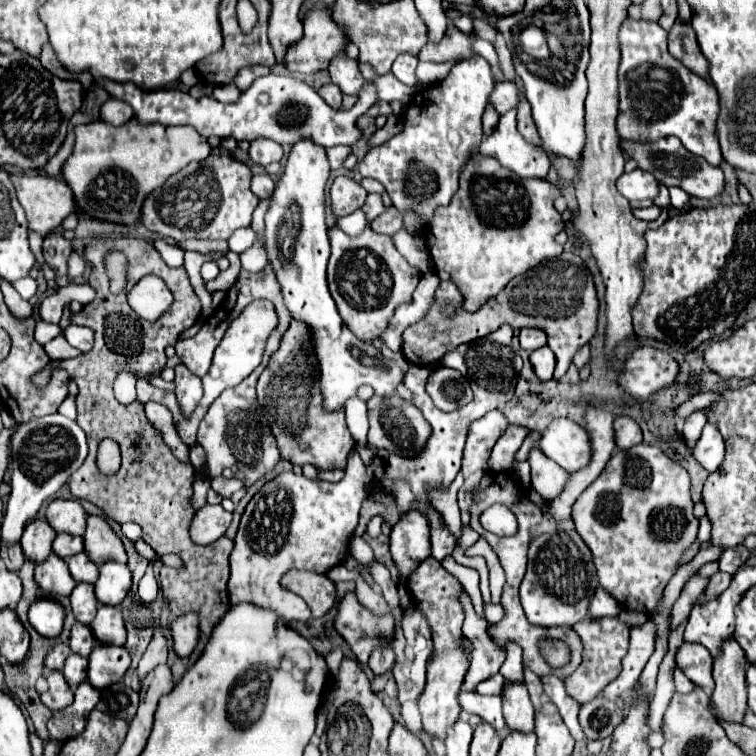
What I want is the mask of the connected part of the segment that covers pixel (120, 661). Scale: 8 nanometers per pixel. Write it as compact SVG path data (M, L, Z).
M96 644L90 654L88 682L96 688L106 688L112 682L122 680L130 666L130 654L124 646Z

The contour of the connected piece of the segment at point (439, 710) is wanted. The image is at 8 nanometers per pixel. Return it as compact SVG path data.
M428 556L412 574L406 578L406 588L416 602L416 606L422 610L424 618L430 624L432 630L432 642L434 642L434 654L430 656L428 662L428 682L424 692L418 698L418 708L422 714L422 724L424 730L430 736L444 738L446 730L458 720L460 714L460 702L458 702L458 692L464 680L464 674L468 670L470 656L464 650L464 634L462 634L462 624L464 624L464 608L460 606L460 594L464 592L462 584L458 578L454 578L450 572L442 568L442 564Z

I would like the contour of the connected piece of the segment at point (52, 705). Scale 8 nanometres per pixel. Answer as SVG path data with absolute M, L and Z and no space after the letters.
M52 670L52 672L46 676L46 682L48 682L48 690L42 692L40 698L42 698L42 702L44 702L52 712L62 710L62 708L66 708L66 706L72 704L74 694L72 694L70 686L66 684L66 680L64 680L64 676L62 676L60 670Z

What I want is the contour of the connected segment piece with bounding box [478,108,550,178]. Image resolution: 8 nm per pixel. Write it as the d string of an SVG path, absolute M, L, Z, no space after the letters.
M516 108L500 116L494 134L484 136L478 152L496 158L502 166L510 168L522 178L546 178L550 168L550 160L544 150L530 144L518 132Z

